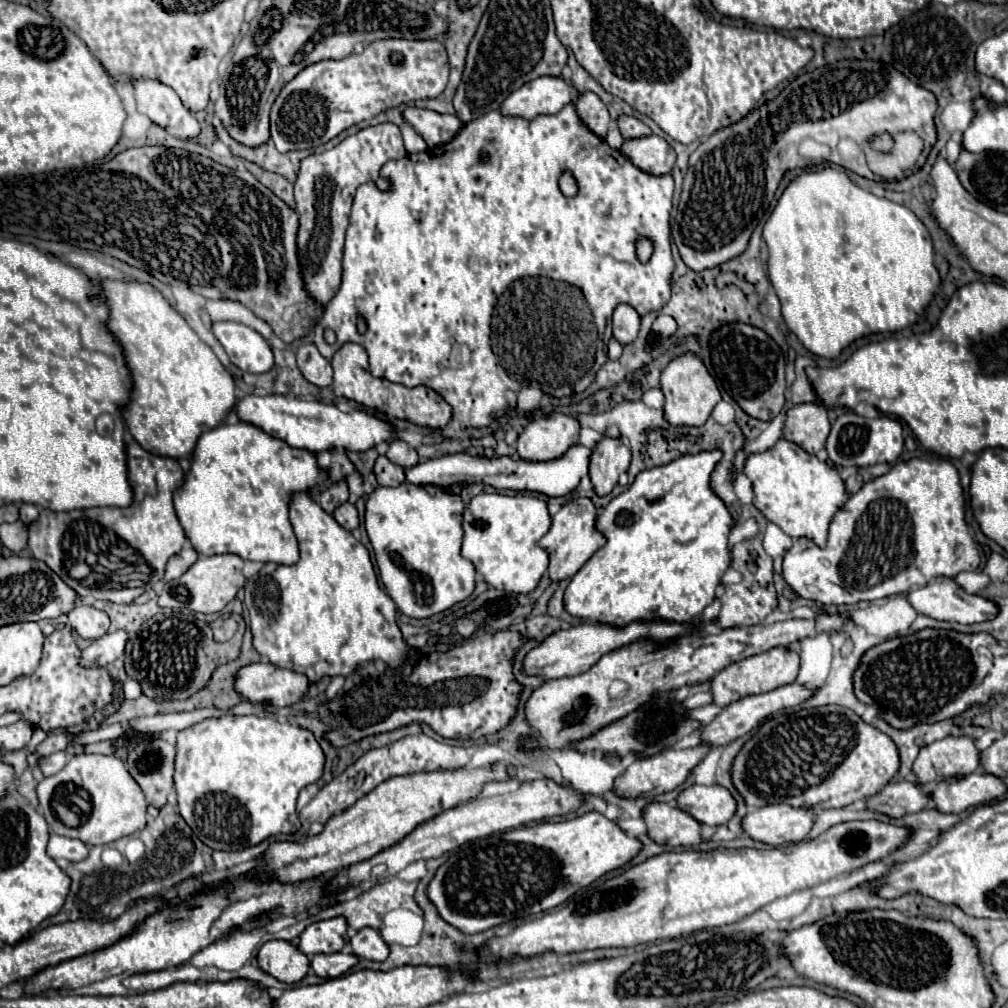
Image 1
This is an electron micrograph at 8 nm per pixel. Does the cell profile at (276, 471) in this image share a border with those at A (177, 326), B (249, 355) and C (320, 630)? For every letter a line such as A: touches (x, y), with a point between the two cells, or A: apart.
A: touches (199, 438)
B: apart
C: touches (293, 533)

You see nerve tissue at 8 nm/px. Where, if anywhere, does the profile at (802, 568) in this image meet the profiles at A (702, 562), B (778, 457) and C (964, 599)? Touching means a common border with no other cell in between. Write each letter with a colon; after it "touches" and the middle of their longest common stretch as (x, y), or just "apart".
A: apart
B: touches (830, 523)
C: touches (928, 583)

